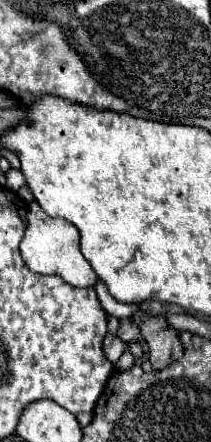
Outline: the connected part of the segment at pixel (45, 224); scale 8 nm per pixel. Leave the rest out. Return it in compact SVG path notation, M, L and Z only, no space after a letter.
M38 202L30 204L28 228L20 242L20 252L22 252L26 266L32 272L56 274L56 276L64 278L66 282L70 282L72 286L82 286L82 288L94 286L94 282L96 282L94 270L90 268L90 264L86 262L86 258L80 252L80 232L76 230L76 226L72 226L70 222L66 222L62 218L52 218L48 214L44 214L44 210L40 208Z

